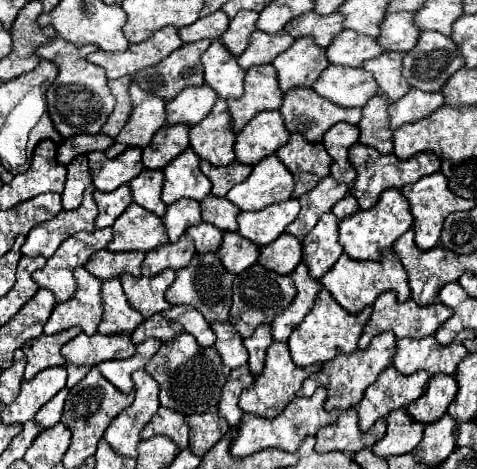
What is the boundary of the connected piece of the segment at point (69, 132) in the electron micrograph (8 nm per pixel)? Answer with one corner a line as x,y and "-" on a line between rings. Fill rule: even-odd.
52,38
36,50
36,54
40,58
58,64
58,78
48,88
46,100
48,100
48,114
50,114
56,130
64,138
80,134
80,132
84,132
84,134
100,132
102,126
106,124
110,112
116,106
116,98
112,96
112,92
108,88
108,78
106,78
104,68
90,64
86,60
86,56
90,52
96,52
96,50
98,50
96,44
76,46
68,40
62,40
62,38

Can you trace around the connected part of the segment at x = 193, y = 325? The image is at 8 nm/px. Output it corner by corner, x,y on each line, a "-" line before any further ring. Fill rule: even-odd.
172,306
170,310
164,310
162,314
174,322
180,322
184,326
184,330
198,340
200,346
214,346
216,336
212,332
210,324
204,320
204,316
198,310
194,310
190,306

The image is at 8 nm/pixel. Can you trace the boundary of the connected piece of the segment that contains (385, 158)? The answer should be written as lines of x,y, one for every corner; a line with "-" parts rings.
354,144
350,148
350,162
354,164
354,168
358,172
356,182
350,188
350,194
358,200
362,210
372,208
378,202
378,198
384,190
402,188
406,184
412,184
412,182
420,180
422,176
428,176
428,174
434,174
434,172
440,170
440,158
432,152
420,152
412,158
408,158
408,160
400,160
394,154
380,154
376,148
364,146
364,144

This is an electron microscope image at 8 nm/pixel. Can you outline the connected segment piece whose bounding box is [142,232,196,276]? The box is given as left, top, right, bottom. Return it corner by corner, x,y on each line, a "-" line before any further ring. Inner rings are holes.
184,232
178,242
168,242
160,248
154,248
152,252
146,252
146,260
142,262
142,276
156,276
166,268
184,268
190,264
194,254
194,240

